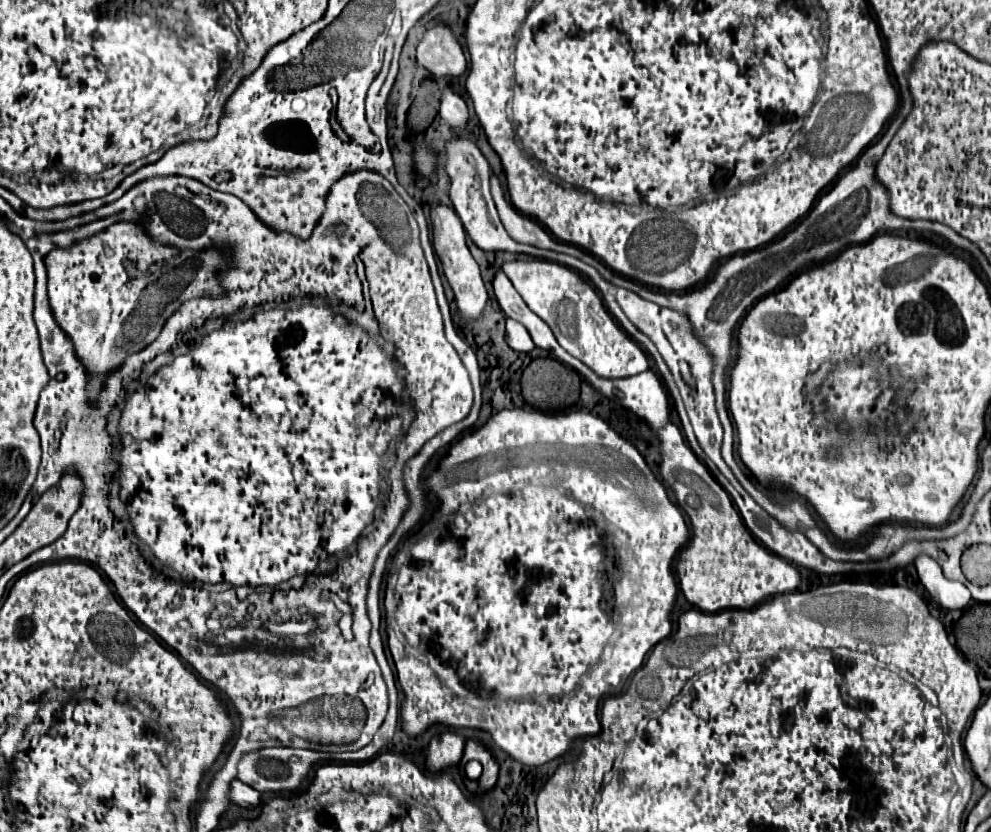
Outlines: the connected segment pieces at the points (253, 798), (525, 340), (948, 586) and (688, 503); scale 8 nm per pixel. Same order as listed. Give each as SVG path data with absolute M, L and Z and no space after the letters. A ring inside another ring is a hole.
M241 781L231 783L231 793L229 795L231 795L233 803L237 803L241 807L247 807L247 809L253 809L253 807L261 805L261 793L255 791L253 787L241 783Z
M507 319L507 335L505 335L505 339L507 339L507 343L509 343L509 347L513 351L529 353L531 349L535 349L529 331L515 319Z
M921 555L921 557L917 557L915 567L919 573L919 581L929 591L931 599L937 605L951 609L951 611L953 609L965 609L971 605L973 597L969 595L969 589L963 583L945 579L937 561L933 561L927 555Z
M669 423L657 433L657 439L661 443L659 475L663 483L675 491L679 505L693 525L693 537L679 553L675 565L680 591L687 601L711 613L721 609L751 609L771 595L797 589L801 583L797 567L791 567L775 553L765 551L765 547L753 539L727 491L693 455L679 429ZM771 559L779 559L779 563L771 565Z

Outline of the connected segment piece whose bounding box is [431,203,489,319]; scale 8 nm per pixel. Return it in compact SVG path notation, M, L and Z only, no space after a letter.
M437 203L435 207L431 207L431 227L433 227L433 247L435 247L435 253L441 261L441 265L443 265L443 273L453 287L457 307L467 319L477 319L483 313L489 297L487 297L487 289L483 285L483 279L479 275L479 265L465 245L467 235L465 235L463 223L459 221L459 215L453 211L453 207Z

